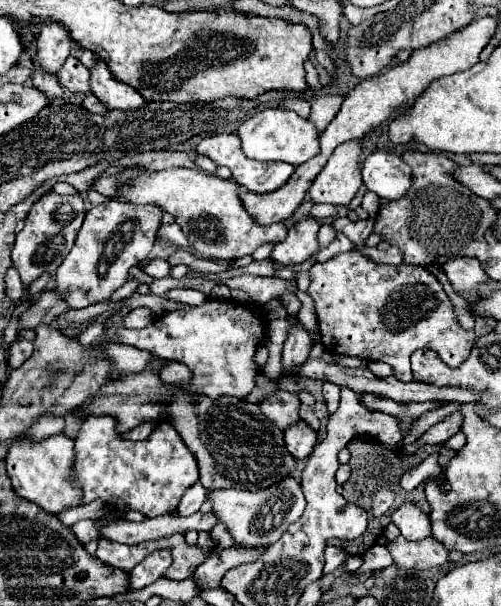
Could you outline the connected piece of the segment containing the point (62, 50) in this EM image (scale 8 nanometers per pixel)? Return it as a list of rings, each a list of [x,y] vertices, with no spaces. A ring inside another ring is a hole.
[[[60,23],[42,25],[40,37],[38,37],[38,55],[34,63],[48,73],[56,73],[66,61],[66,57],[70,55],[70,45],[72,45],[72,39],[66,27],[62,27]]]

